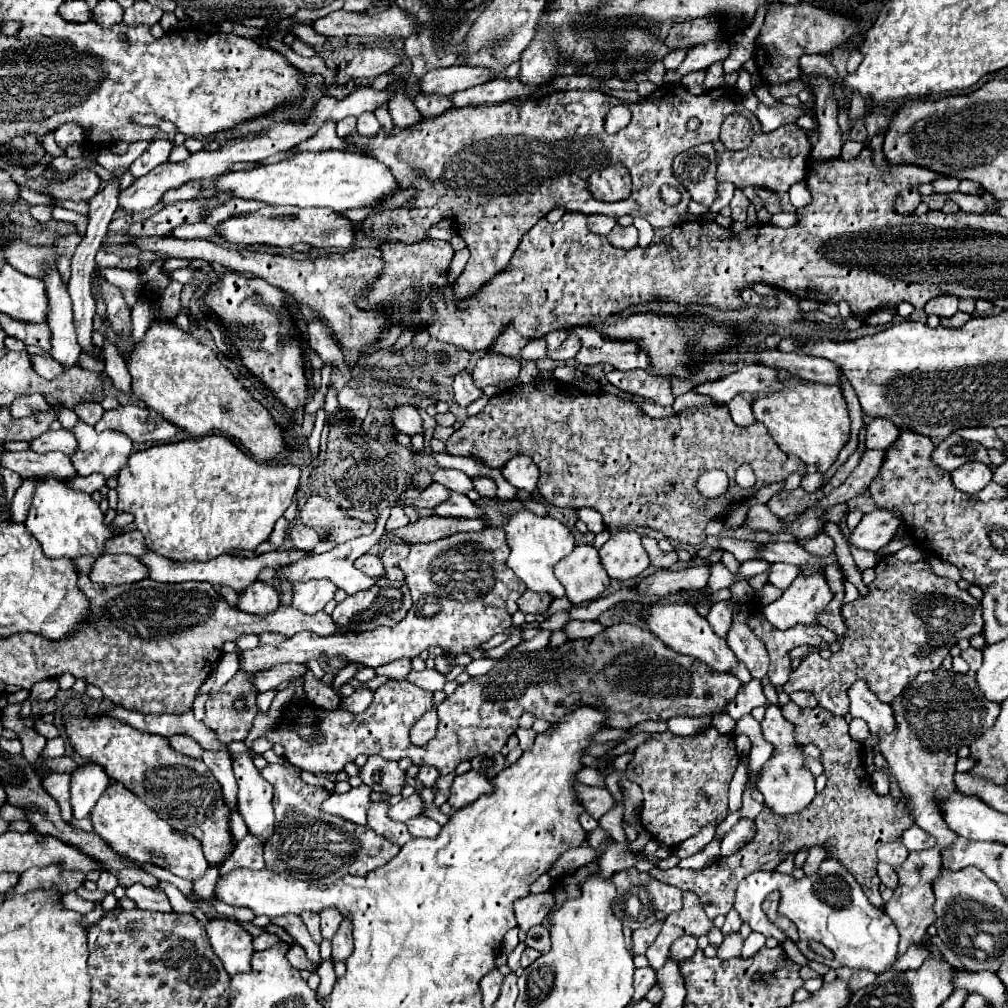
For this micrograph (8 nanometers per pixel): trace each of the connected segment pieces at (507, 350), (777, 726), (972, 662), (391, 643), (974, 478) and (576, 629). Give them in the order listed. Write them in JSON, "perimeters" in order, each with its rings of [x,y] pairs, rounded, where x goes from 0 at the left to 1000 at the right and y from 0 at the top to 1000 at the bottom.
{"perimeters":[[[[509,323],[501,325],[499,331],[491,337],[491,341],[487,343],[487,349],[493,349],[493,351],[501,351],[501,353],[509,353],[509,355],[515,355],[517,351],[517,345],[523,341],[523,337],[519,333],[515,333],[511,329]]],[[[765,698],[755,716],[755,724],[759,734],[765,736],[769,744],[767,744],[767,750],[757,758],[751,770],[751,784],[759,790],[759,800],[763,800],[769,808],[781,810],[781,808],[795,806],[809,792],[809,770],[799,762],[801,750],[795,746],[795,740],[789,736],[789,730],[787,730],[789,720],[777,712],[773,700]]],[[[959,643],[953,647],[953,651],[957,653],[957,657],[963,661],[963,667],[969,667],[973,663],[973,657],[975,657],[975,649],[973,645],[967,645],[967,643]]],[[[481,524],[475,528],[457,528],[426,540],[410,540],[396,563],[404,571],[404,581],[410,591],[410,603],[390,623],[378,621],[358,629],[328,629],[314,631],[299,627],[277,641],[255,641],[237,649],[239,663],[253,677],[253,669],[267,665],[279,657],[307,657],[316,653],[338,653],[346,659],[360,659],[374,663],[398,653],[412,653],[426,641],[438,641],[459,649],[463,643],[473,643],[487,631],[503,627],[509,617],[507,611],[515,605],[513,595],[521,587],[521,579],[501,562],[505,542],[497,524]]],[[[959,458],[957,462],[943,468],[943,476],[949,486],[959,490],[973,488],[983,478],[983,464],[975,458]]],[[[566,615],[561,621],[561,627],[564,631],[564,635],[572,635],[572,633],[588,633],[594,627],[598,627],[600,621],[594,617],[576,617],[576,615]]]]}

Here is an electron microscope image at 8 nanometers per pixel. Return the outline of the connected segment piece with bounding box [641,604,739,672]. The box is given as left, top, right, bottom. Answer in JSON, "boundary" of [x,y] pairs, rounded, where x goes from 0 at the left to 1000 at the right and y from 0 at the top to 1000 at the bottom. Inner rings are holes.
{"boundary":[[[652,599],[646,601],[644,607],[640,611],[636,611],[636,615],[642,619],[642,623],[666,645],[676,647],[676,649],[684,649],[688,653],[693,653],[695,657],[699,657],[705,665],[711,667],[723,667],[727,661],[731,661],[731,653],[729,649],[723,645],[721,637],[711,633],[709,627],[705,625],[703,617],[699,613],[695,613],[689,607],[689,601],[686,599]]]}

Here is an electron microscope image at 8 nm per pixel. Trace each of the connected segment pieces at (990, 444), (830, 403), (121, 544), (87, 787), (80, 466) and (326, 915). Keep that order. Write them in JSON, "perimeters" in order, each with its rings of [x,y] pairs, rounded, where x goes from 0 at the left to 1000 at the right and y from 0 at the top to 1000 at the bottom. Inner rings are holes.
{"perimeters":[[[[953,425],[953,427],[949,427],[949,431],[957,437],[975,440],[977,444],[989,444],[991,448],[995,448],[995,444],[997,444],[997,440],[991,437],[991,433],[985,425]]],[[[789,381],[777,387],[771,387],[763,393],[751,395],[747,401],[747,413],[761,423],[763,433],[771,438],[771,442],[781,448],[793,452],[801,462],[811,460],[813,468],[820,468],[820,464],[828,458],[832,446],[842,437],[842,407],[840,399],[830,387],[830,383],[818,381]]],[[[130,526],[126,530],[114,532],[108,536],[108,542],[104,542],[106,550],[130,550],[130,552],[142,552],[146,548],[142,530],[136,526]]],[[[94,756],[80,758],[78,764],[72,764],[70,768],[72,812],[84,812],[106,780],[108,780],[108,770]]],[[[78,417],[70,429],[76,435],[76,448],[70,450],[70,458],[78,472],[102,468],[104,474],[114,474],[126,460],[126,454],[132,446],[124,431],[114,427],[96,431],[92,423],[84,421],[82,417]]],[[[336,903],[318,905],[318,927],[320,927],[320,931],[328,933],[332,929],[332,925],[336,923],[338,913],[340,913],[340,909],[338,909]]]]}

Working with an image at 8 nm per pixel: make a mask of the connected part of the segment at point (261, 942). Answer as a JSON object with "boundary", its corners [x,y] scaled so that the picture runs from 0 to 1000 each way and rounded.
{"boundary":[[[261,925],[259,929],[251,931],[251,942],[253,942],[253,944],[257,944],[257,942],[263,942],[263,940],[267,940],[267,938],[275,937],[275,935],[279,935],[279,933],[275,931],[275,929],[271,929],[271,927],[265,927],[265,925]]]}

